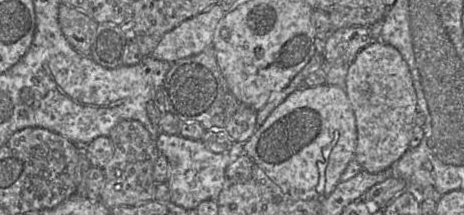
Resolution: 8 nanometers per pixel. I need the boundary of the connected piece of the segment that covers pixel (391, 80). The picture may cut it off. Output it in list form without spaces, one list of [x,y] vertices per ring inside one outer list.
[[[380,40],[373,41],[350,63],[345,92],[356,119],[354,160],[368,173],[388,169],[410,148],[415,126],[417,96],[407,63],[393,46]]]

